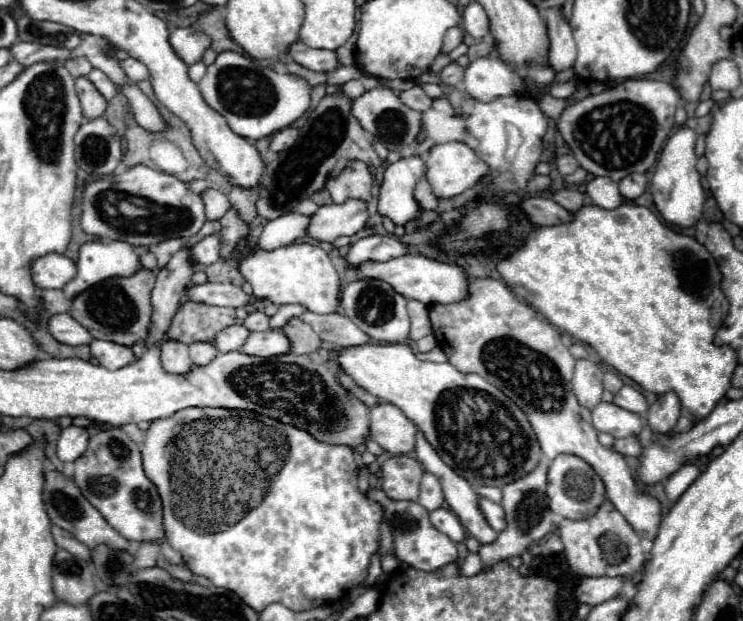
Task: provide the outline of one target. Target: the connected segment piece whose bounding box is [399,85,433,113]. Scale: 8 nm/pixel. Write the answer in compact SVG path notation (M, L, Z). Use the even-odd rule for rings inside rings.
M415 85L415 87L411 87L409 91L403 91L401 95L399 95L399 99L407 105L407 107L411 107L411 109L415 109L415 111L427 111L429 107L431 107L431 103L433 103L433 99L419 87L419 85Z

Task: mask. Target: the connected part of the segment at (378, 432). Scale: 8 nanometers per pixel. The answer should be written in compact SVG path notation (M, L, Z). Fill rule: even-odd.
M391 403L371 407L371 439L375 439L391 455L405 455L415 449L417 427Z

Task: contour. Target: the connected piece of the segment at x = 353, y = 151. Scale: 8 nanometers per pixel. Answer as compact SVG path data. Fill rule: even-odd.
M325 95L321 103L311 111L307 123L299 129L299 139L295 145L287 151L277 153L275 161L265 167L259 197L255 203L257 215L271 221L285 213L293 213L303 199L323 189L329 179L343 173L345 167L355 159L361 159L369 167L381 165L377 153L365 137L363 127L359 127L359 121L351 115L351 99L345 99L341 95Z

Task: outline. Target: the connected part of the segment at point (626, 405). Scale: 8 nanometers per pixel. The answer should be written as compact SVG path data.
M623 385L617 393L615 393L615 399L613 399L615 405L631 411L631 413L637 413L637 415L645 415L647 413L647 401L643 397L641 391L637 391L635 387L631 385Z

